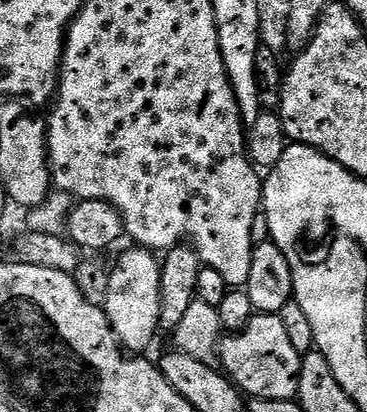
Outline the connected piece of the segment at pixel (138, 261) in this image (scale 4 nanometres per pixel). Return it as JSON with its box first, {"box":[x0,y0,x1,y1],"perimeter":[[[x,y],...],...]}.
{"box":[103,247,161,355],"perimeter":[[[129,247],[125,254],[117,261],[117,266],[108,270],[109,286],[107,287],[107,297],[103,306],[105,314],[111,327],[113,334],[117,336],[117,341],[121,344],[121,348],[133,355],[141,355],[146,351],[145,348],[153,341],[153,332],[158,332],[159,326],[159,299],[161,292],[159,291],[159,283],[161,282],[161,263],[160,260],[150,250],[140,247]]]}

